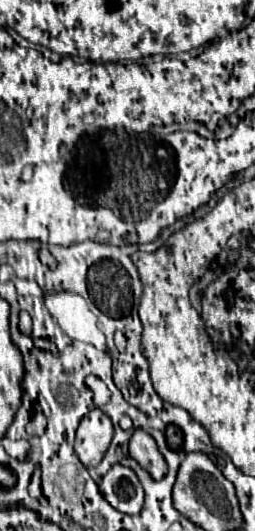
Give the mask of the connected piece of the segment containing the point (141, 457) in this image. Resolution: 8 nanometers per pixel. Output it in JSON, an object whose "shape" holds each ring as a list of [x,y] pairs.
{"shape":[[[137,429],[129,441],[129,455],[145,469],[151,473],[153,479],[161,479],[167,473],[167,463],[161,455],[161,451],[157,449],[155,439],[143,431]]]}

